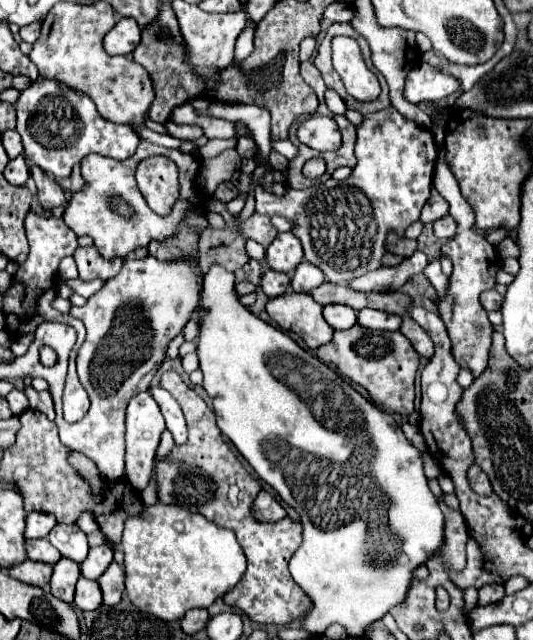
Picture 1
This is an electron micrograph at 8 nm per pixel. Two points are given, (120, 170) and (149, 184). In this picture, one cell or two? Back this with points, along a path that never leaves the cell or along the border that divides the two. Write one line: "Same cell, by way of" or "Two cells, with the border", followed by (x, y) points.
Two cells, with the border (135, 174), (137, 186), (146, 198), (150, 209), (154, 212)

